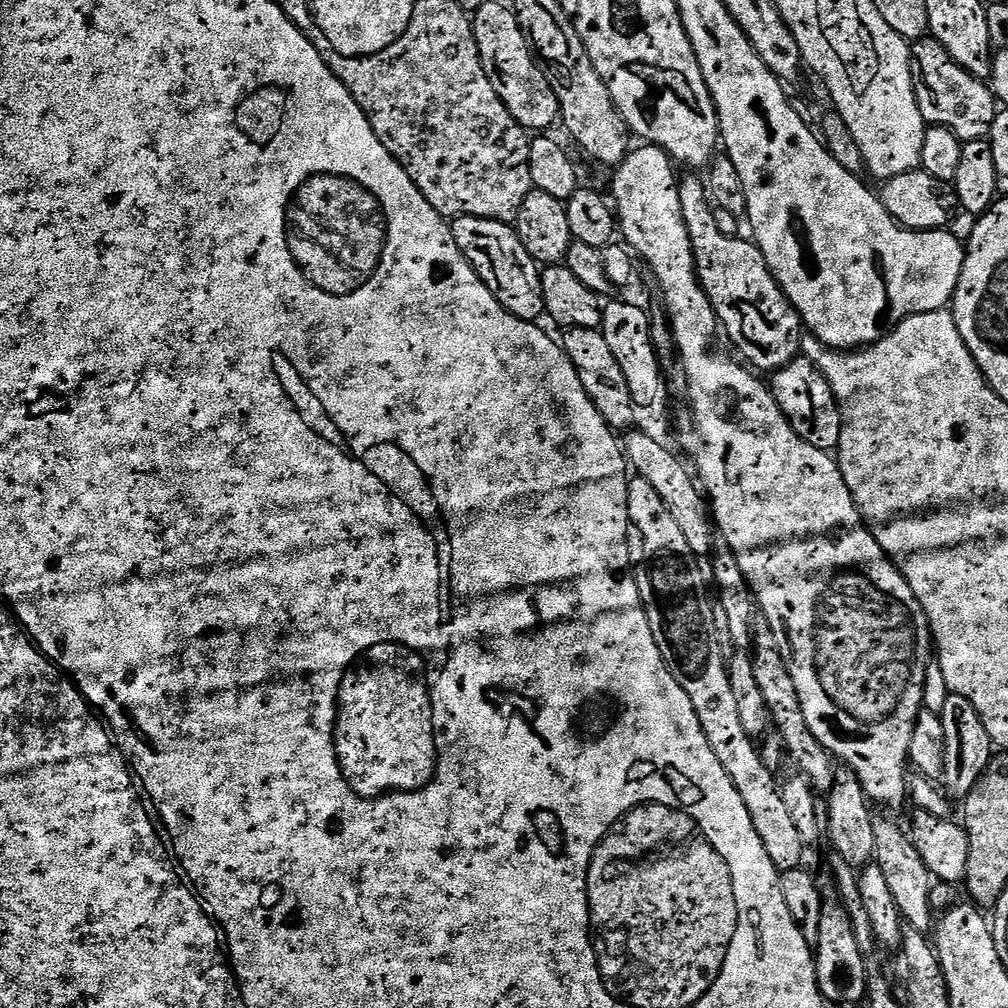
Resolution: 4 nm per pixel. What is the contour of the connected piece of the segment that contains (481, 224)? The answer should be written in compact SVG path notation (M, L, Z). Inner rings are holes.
M481 216L455 217L450 227L459 249L508 313L530 322L539 321L545 315L541 267L521 242L515 227Z

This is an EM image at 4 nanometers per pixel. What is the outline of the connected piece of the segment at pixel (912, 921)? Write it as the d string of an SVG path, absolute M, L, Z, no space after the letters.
M876 818L873 822L873 830L874 846L876 847L874 862L880 867L882 874L886 874L886 882L890 885L890 892L894 894L901 917L920 932L931 933L934 928L934 919L932 920L934 877L932 873L919 857L917 850L912 845L909 833L905 829L903 832L892 820Z

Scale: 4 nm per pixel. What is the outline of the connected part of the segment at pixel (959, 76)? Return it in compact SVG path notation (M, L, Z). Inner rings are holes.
M925 38L911 45L911 66L918 106L928 126L948 128L961 141L987 137L998 111L991 87L981 77L971 76L937 40Z

